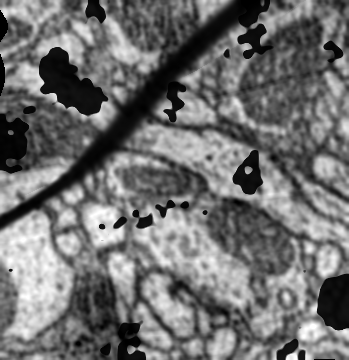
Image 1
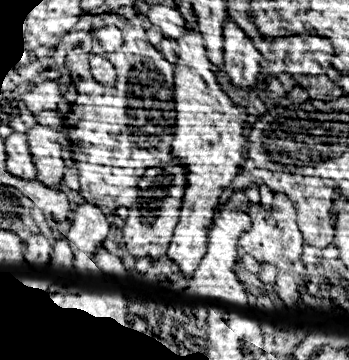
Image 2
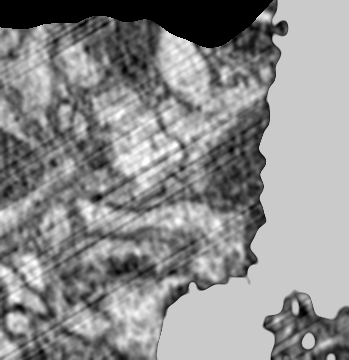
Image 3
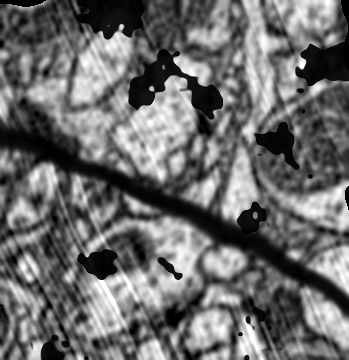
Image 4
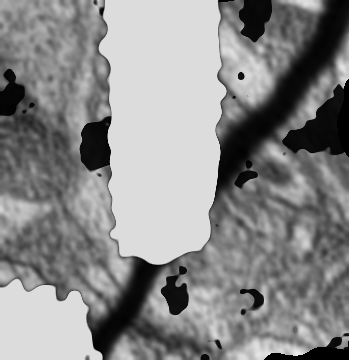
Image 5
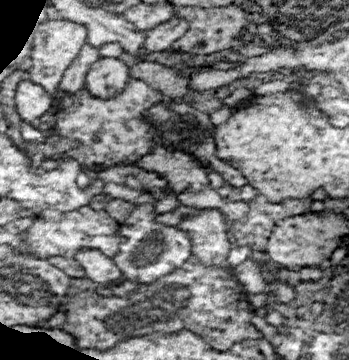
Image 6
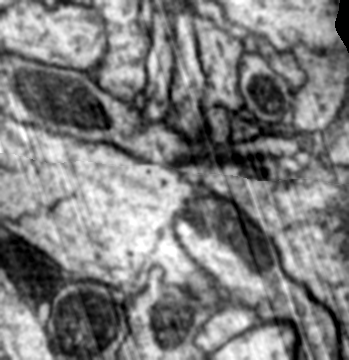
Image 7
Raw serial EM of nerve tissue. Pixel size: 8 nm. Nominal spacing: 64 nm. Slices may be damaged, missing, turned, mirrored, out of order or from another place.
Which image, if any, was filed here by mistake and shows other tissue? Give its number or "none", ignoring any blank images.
7

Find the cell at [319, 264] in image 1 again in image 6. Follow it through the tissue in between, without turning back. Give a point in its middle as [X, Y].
[99, 269]

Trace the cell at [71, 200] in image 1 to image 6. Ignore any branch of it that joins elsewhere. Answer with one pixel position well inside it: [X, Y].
[160, 38]

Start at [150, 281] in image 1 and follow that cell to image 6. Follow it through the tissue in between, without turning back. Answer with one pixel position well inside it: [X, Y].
[55, 44]

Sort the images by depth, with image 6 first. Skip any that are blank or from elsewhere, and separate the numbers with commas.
6, 5, 4, 3, 2, 1

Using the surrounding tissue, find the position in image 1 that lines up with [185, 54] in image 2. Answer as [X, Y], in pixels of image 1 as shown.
[313, 226]

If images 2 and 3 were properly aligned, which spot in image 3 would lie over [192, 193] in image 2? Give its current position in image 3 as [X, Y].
[142, 236]

